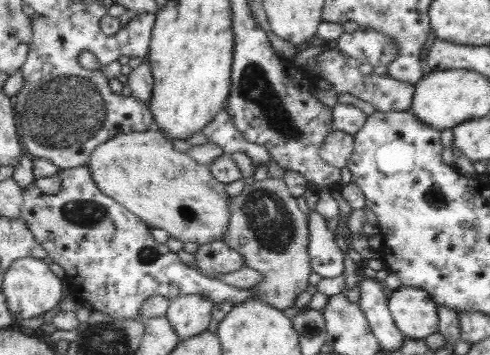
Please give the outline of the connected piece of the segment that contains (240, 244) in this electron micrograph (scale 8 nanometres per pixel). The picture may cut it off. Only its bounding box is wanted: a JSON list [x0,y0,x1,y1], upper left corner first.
[222,178,311,311]

